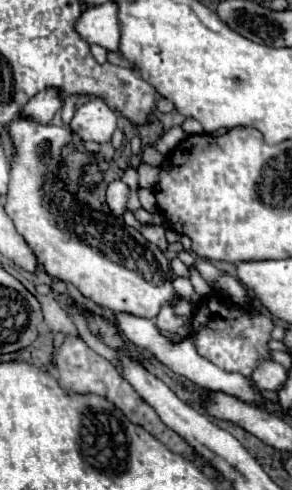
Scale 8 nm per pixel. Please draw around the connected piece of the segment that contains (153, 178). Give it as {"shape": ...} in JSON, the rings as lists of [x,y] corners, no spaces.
{"shape":[[[141,164],[139,166],[139,186],[141,188],[153,188],[155,182],[157,182],[157,166],[147,166],[147,164]]]}

